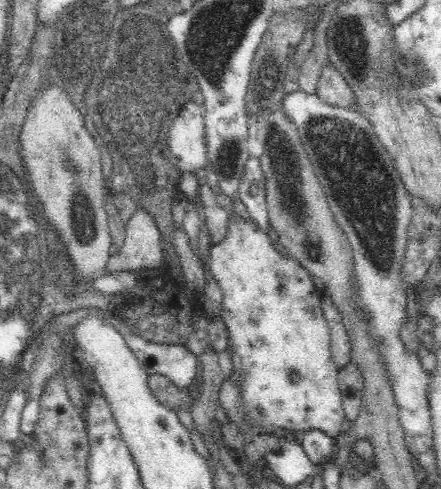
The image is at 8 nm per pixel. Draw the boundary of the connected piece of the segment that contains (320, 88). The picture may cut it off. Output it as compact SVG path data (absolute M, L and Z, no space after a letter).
M326 62L318 78L317 95L330 106L351 110L356 103L355 94L341 72L331 62Z

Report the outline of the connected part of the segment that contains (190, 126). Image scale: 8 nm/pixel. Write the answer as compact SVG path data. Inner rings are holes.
M198 93L196 99L186 102L179 110L176 118L172 121L172 126L168 130L169 162L173 168L180 172L197 172L202 168L208 168L208 150L205 137L204 124L204 99Z

